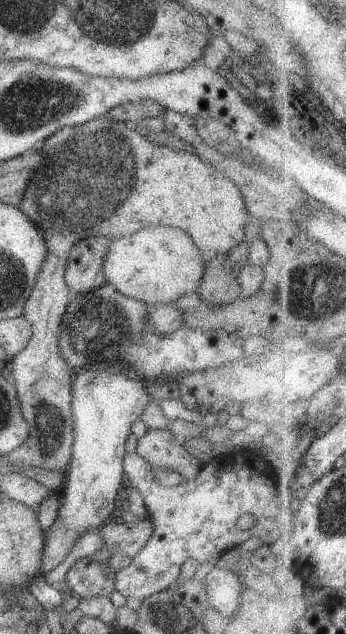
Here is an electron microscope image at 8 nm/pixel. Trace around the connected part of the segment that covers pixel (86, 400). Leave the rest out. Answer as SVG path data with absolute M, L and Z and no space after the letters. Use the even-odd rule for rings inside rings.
M106 364L101 366L93 366L93 367L84 367L74 373L74 376L72 378L71 383L71 414L73 417L74 427L73 427L73 444L71 447L71 460L69 461L68 468L66 468L65 475L66 480L64 481L62 492L63 492L63 498L60 498L60 506L59 510L57 511L57 518L56 521L53 523L53 526L50 526L50 529L48 531L44 531L44 538L45 538L45 544L43 545L43 552L41 557L41 572L42 574L52 570L54 567L58 566L60 562L63 561L64 557L69 553L69 551L72 549L73 545L77 541L79 537L82 537L85 532L92 532L92 528L95 528L98 530L100 526L106 523L106 519L109 518L112 508L114 504L118 504L118 498L117 498L117 492L118 488L121 488L121 482L122 482L122 473L123 473L123 459L126 454L126 450L124 450L124 443L126 442L126 439L128 435L131 434L130 432L130 426L135 420L141 419L141 415L143 414L143 411L145 410L145 407L151 402L151 399L149 395L147 394L145 390L145 386L142 382L142 378L138 378L134 376L133 373L128 371L128 368L124 368L124 366L121 366L120 364Z

